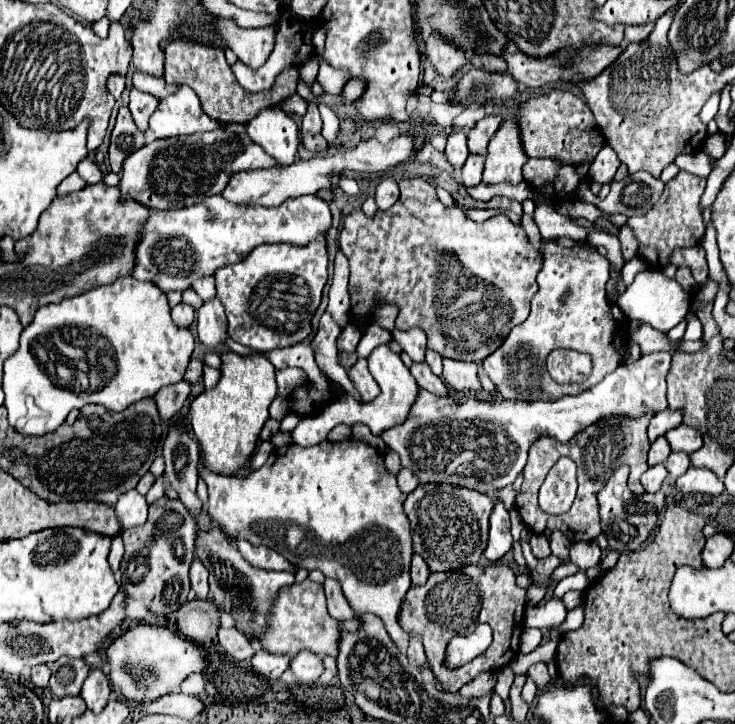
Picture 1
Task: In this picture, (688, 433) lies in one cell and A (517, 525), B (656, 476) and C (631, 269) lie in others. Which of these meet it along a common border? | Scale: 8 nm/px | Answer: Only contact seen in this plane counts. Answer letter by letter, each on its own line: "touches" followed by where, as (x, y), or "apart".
A: apart
B: apart
C: apart

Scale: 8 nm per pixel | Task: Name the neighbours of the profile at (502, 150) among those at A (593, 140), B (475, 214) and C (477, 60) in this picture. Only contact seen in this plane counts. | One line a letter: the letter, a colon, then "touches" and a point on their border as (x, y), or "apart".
A: touches (521, 137)
B: apart
C: apart

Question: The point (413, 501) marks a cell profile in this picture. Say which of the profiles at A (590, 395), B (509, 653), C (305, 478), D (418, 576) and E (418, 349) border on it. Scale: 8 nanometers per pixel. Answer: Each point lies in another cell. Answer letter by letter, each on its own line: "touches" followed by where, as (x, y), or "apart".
A: touches (459, 486)
B: touches (454, 569)
C: touches (409, 523)
D: touches (424, 561)
E: apart

